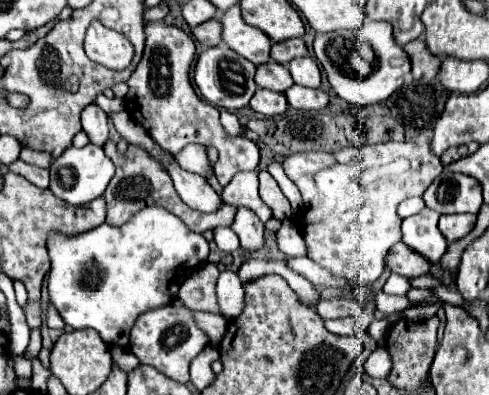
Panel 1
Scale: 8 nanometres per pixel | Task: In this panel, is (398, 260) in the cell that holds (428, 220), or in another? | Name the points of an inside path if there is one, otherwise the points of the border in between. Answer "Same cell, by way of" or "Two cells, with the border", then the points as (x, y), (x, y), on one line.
Two cells, with the border (402, 241), (404, 241), (407, 244), (407, 247), (413, 248), (413, 251), (424, 254), (425, 259), (428, 259), (429, 263), (432, 263), (433, 265)

